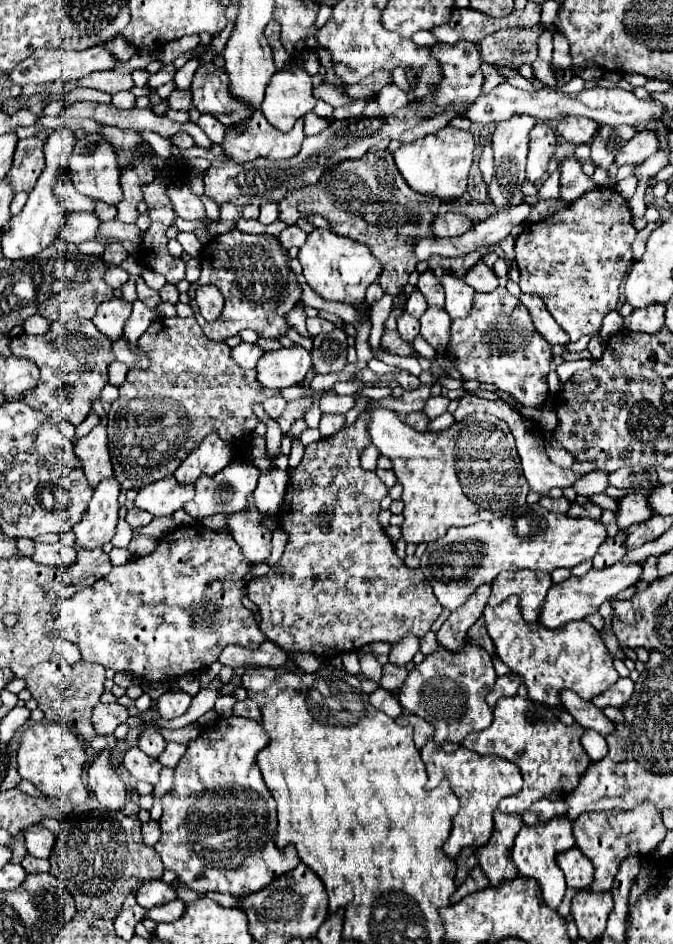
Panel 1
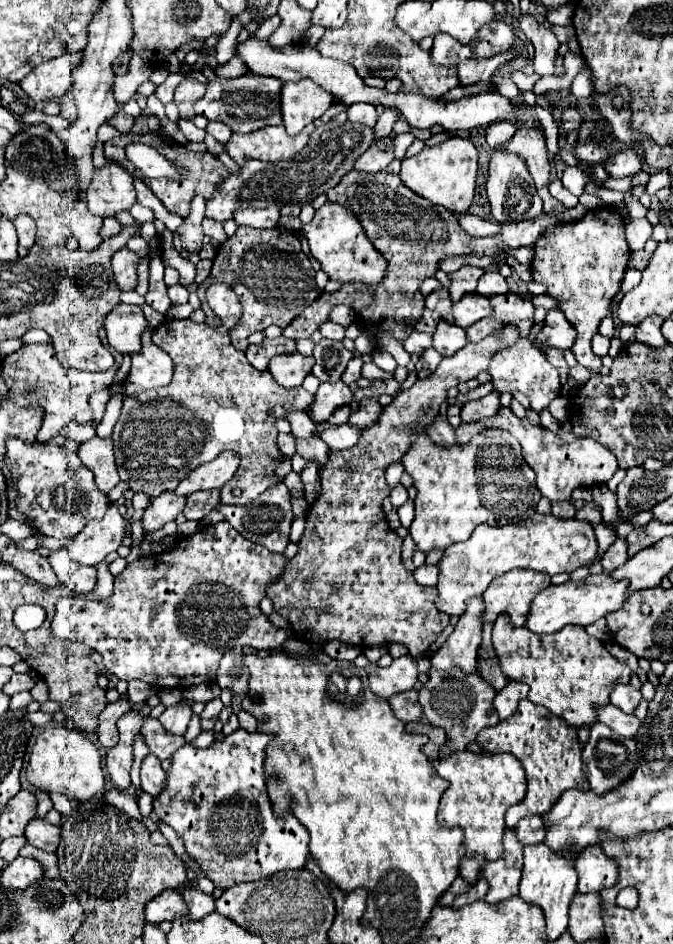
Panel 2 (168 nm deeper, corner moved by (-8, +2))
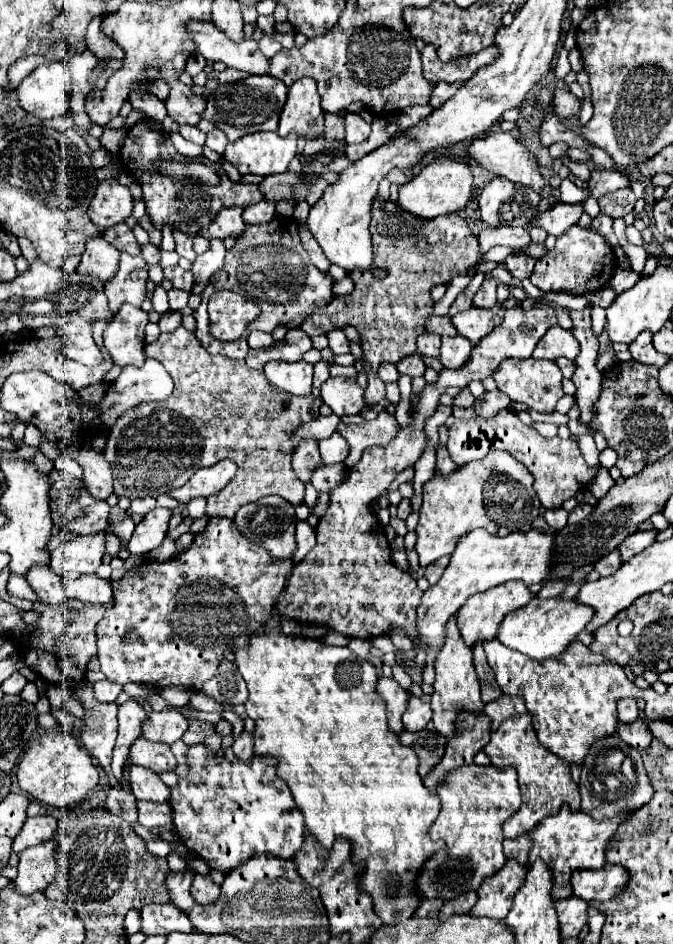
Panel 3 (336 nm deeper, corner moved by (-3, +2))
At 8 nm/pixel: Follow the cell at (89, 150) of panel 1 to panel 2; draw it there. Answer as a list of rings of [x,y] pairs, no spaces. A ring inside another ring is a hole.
[[[112,161],[104,167],[96,167],[92,183],[86,191],[86,201],[88,209],[100,217],[110,217],[118,211],[130,209],[136,203],[132,177]]]

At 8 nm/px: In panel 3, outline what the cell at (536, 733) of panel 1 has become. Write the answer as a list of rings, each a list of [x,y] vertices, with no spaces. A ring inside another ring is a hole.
[[[529,713],[503,721],[501,727],[491,733],[491,741],[487,743],[487,747],[483,751],[489,755],[489,759],[495,767],[499,767],[499,769],[515,767],[519,773],[523,805],[513,817],[507,819],[507,823],[503,823],[505,839],[517,839],[519,835],[525,835],[535,825],[539,825],[539,821],[543,819],[543,813],[557,813],[561,809],[561,805],[569,805],[569,807],[573,807],[573,811],[579,809],[579,789],[571,781],[569,763],[559,759],[557,755],[549,753],[537,741],[537,733],[533,729],[533,717]]]

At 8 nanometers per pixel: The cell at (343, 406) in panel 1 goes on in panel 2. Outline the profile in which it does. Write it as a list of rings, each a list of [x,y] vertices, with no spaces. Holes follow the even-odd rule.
[[[366,397],[366,399],[360,401],[358,409],[352,409],[352,413],[348,417],[348,423],[356,425],[360,429],[366,429],[366,427],[370,427],[378,419],[380,409],[382,409],[382,405],[376,399],[368,399]]]

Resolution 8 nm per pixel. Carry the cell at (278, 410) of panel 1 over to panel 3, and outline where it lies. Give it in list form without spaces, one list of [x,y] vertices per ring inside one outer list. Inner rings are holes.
[[[307,439],[293,453],[293,471],[295,471],[295,475],[303,483],[309,483],[311,481],[311,473],[313,473],[313,469],[317,465],[321,465],[321,455],[319,455],[317,443],[311,441],[311,439]]]

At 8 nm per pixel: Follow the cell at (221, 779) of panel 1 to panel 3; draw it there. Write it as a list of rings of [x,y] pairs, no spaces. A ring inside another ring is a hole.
[[[195,745],[189,747],[187,759],[191,765],[189,775],[185,779],[179,779],[179,785],[171,789],[169,805],[173,811],[173,825],[181,843],[193,849],[211,869],[229,873],[253,855],[273,853],[281,859],[291,859],[295,851],[301,849],[305,839],[305,821],[285,781],[277,779],[275,761],[271,757],[253,757],[249,763],[229,763],[227,759],[221,759],[221,763],[217,763],[217,757],[209,753],[207,747]]]

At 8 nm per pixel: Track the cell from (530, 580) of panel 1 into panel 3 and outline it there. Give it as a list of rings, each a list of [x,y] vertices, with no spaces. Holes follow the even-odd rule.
[[[509,581],[505,585],[497,585],[493,589],[487,589],[485,593],[477,593],[473,597],[469,597],[469,601],[461,607],[461,611],[457,613],[457,627],[461,633],[461,639],[465,641],[465,645],[475,645],[475,643],[483,643],[483,641],[491,641],[503,621],[503,617],[515,609],[525,607],[529,601],[533,599],[531,591],[527,589],[527,585],[523,585],[521,581]]]

